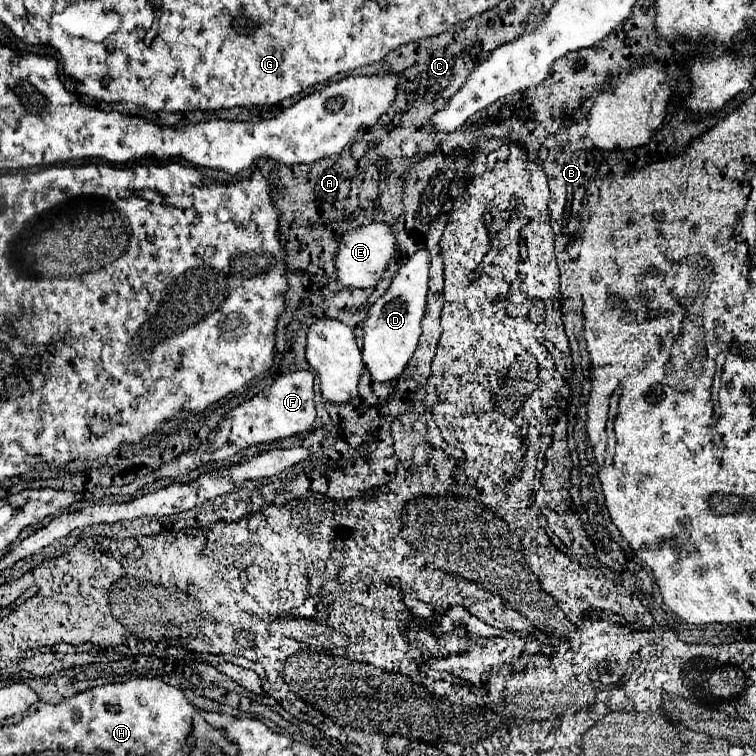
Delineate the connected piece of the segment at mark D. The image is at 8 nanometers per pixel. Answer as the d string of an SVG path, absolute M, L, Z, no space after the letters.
M417 251L395 273L389 289L367 309L363 321L363 361L373 381L389 381L397 377L413 357L419 335L421 317L425 313L425 297L429 289L429 253Z

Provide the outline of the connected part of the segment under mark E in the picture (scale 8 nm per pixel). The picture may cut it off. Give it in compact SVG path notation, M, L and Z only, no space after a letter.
M371 223L365 227L351 229L349 233L341 235L339 249L335 255L335 269L337 269L337 279L345 287L373 287L381 275L385 273L389 259L395 255L395 237L389 231L387 223Z

